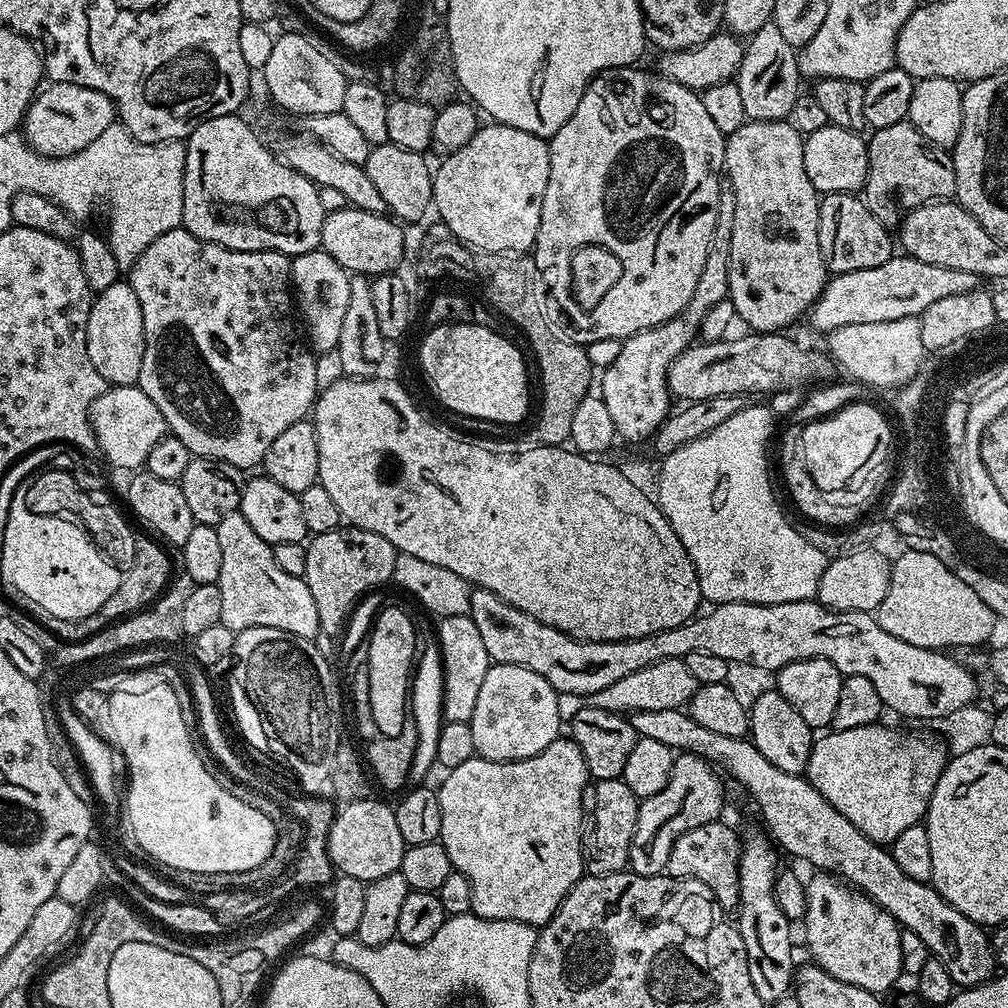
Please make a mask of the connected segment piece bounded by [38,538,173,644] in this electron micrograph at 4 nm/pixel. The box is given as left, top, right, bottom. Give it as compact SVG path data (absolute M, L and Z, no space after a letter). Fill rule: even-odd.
M137 539L136 557L131 565L123 569L118 590L114 590L114 594L110 594L110 598L103 606L98 606L94 615L71 620L70 618L54 618L54 614L40 612L38 619L44 628L50 630L60 640L67 640L70 644L78 644L96 632L102 631L103 628L107 628L108 625L115 624L117 620L131 616L133 612L139 612L141 608L147 608L168 587L170 577L173 575L172 564L168 561L167 554L163 552L165 549L155 539L147 539Z

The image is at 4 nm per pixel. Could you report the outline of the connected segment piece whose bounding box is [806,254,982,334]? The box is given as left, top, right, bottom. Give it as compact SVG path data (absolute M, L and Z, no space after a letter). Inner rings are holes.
M894 254L882 262L882 266L873 266L871 270L835 273L824 285L806 320L821 334L827 334L842 326L862 322L894 322L898 318L911 316L919 318L941 298L954 298L954 294L977 291L981 284L978 273L922 262L907 254Z

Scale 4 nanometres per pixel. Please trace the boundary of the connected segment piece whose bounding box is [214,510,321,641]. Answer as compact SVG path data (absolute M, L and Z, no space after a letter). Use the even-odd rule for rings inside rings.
M240 511L226 514L226 518L222 518L222 522L218 522L214 527L218 534L220 549L222 549L222 574L218 581L220 624L228 627L234 633L247 628L266 626L274 630L282 630L286 634L294 634L315 641L321 635L318 609L314 607L314 597L310 594L310 586L306 586L304 579L299 576L291 576L281 570L278 562L274 562L272 545L267 544L262 538L258 538L258 534L254 534L250 522L246 522L246 518Z

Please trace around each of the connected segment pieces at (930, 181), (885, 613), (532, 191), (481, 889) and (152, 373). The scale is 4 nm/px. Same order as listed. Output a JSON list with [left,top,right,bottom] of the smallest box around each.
[[862,122,956,226],[874,550,998,650],[432,122,550,254],[438,738,590,926],[126,226,318,470]]

